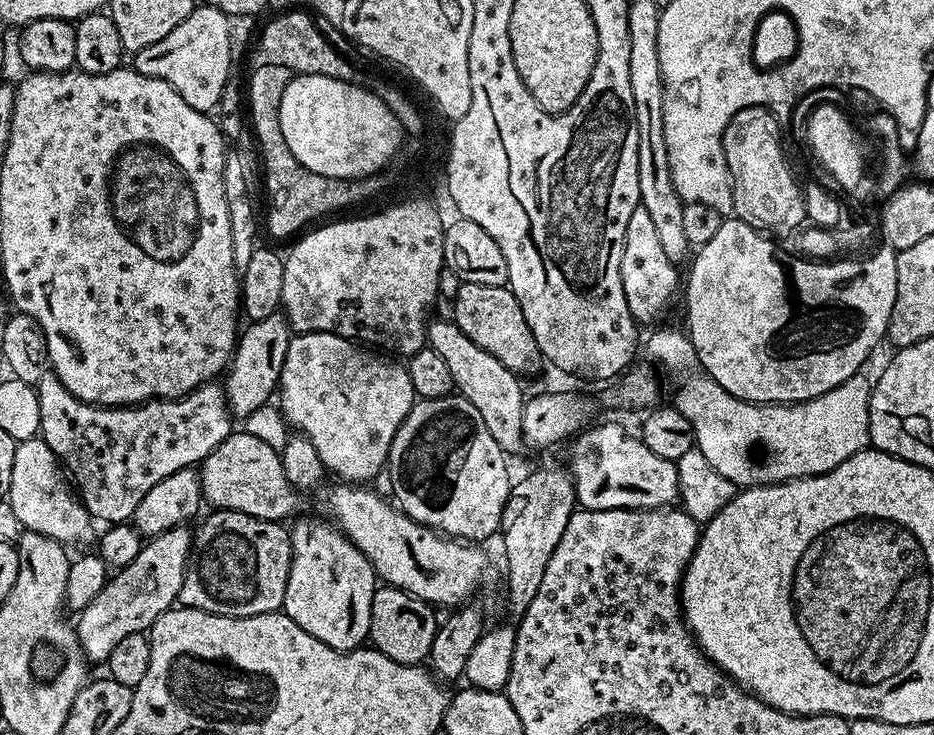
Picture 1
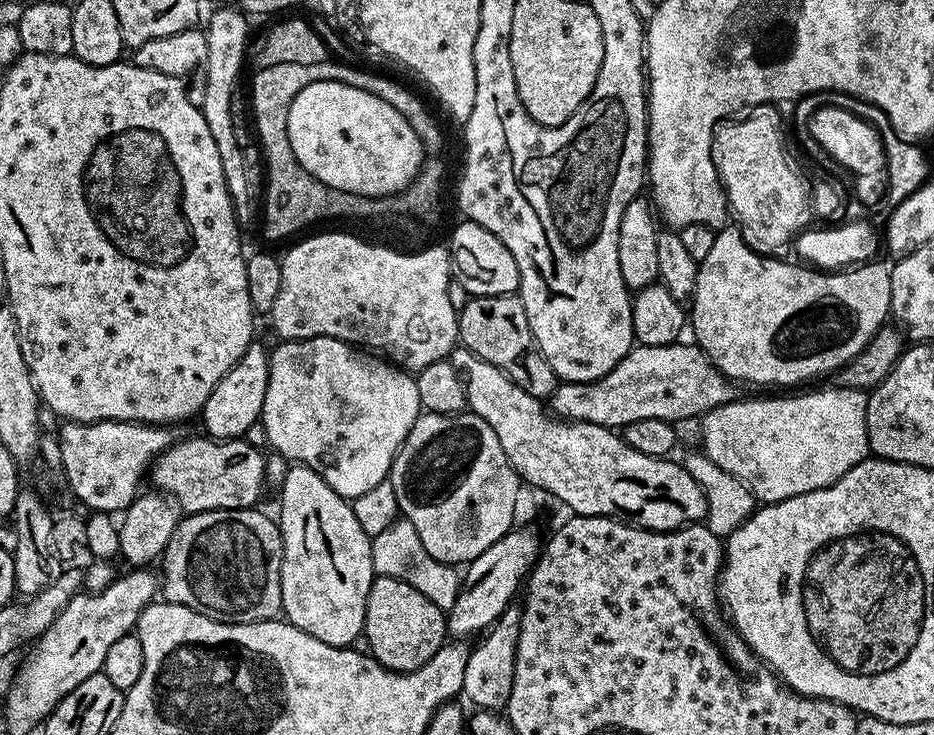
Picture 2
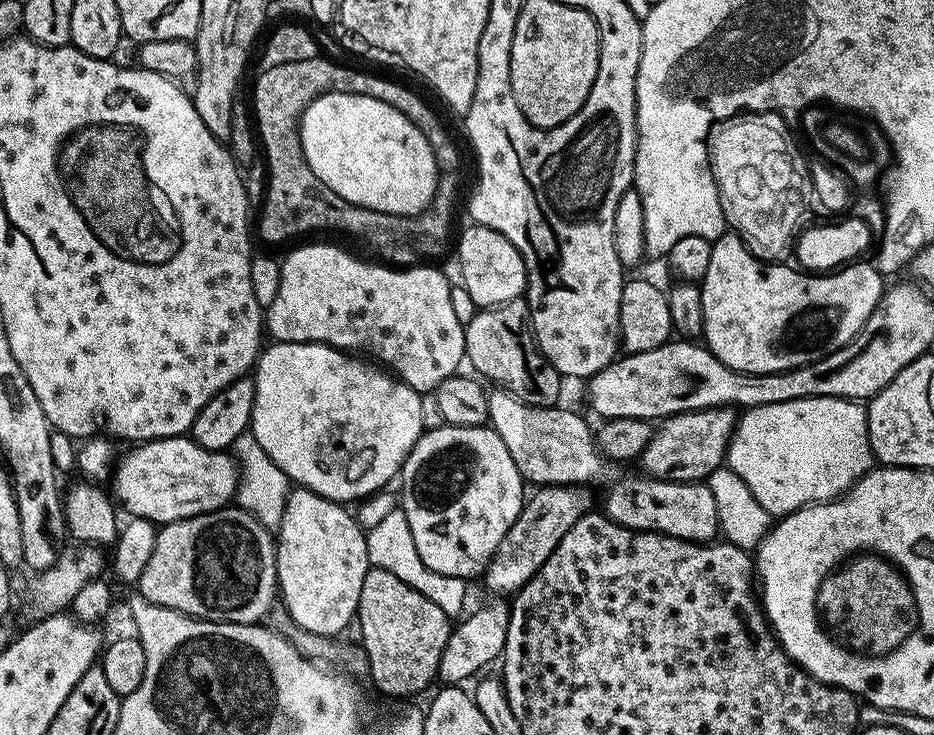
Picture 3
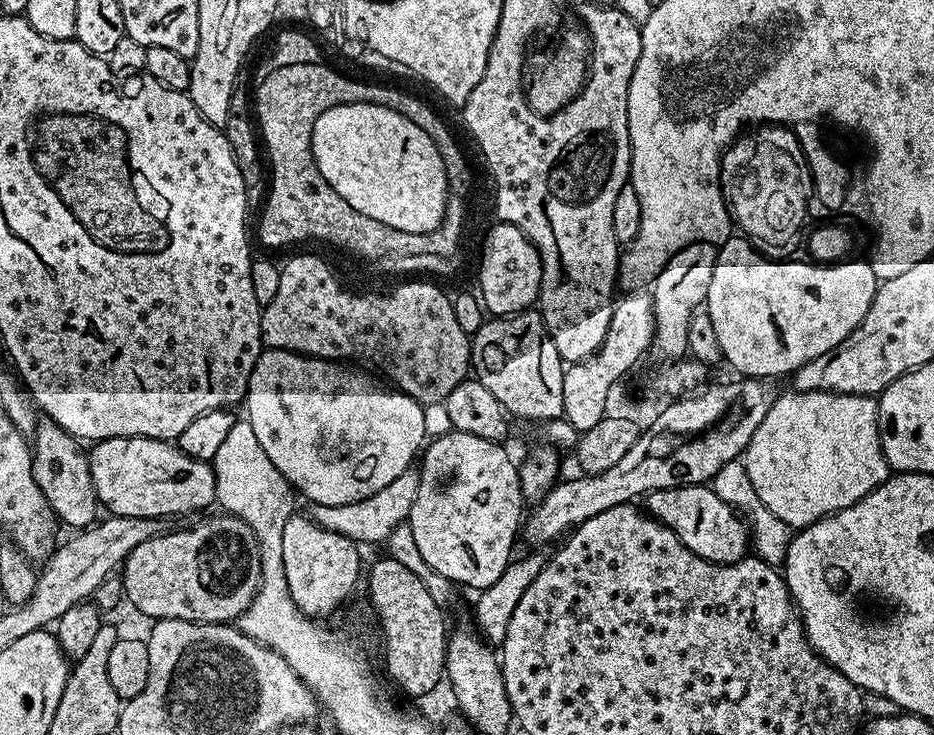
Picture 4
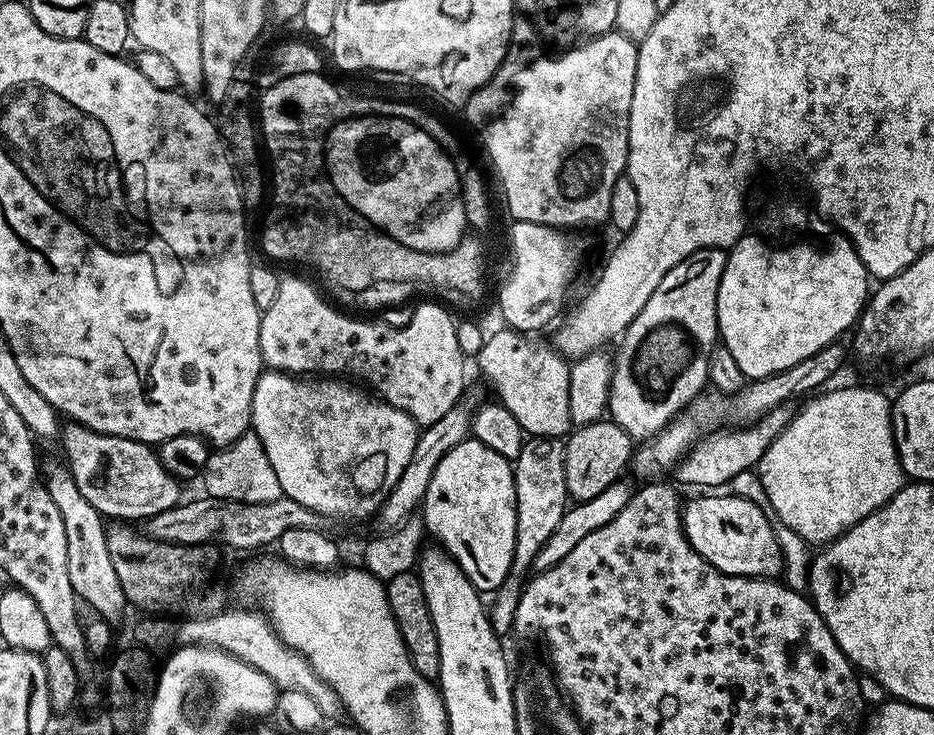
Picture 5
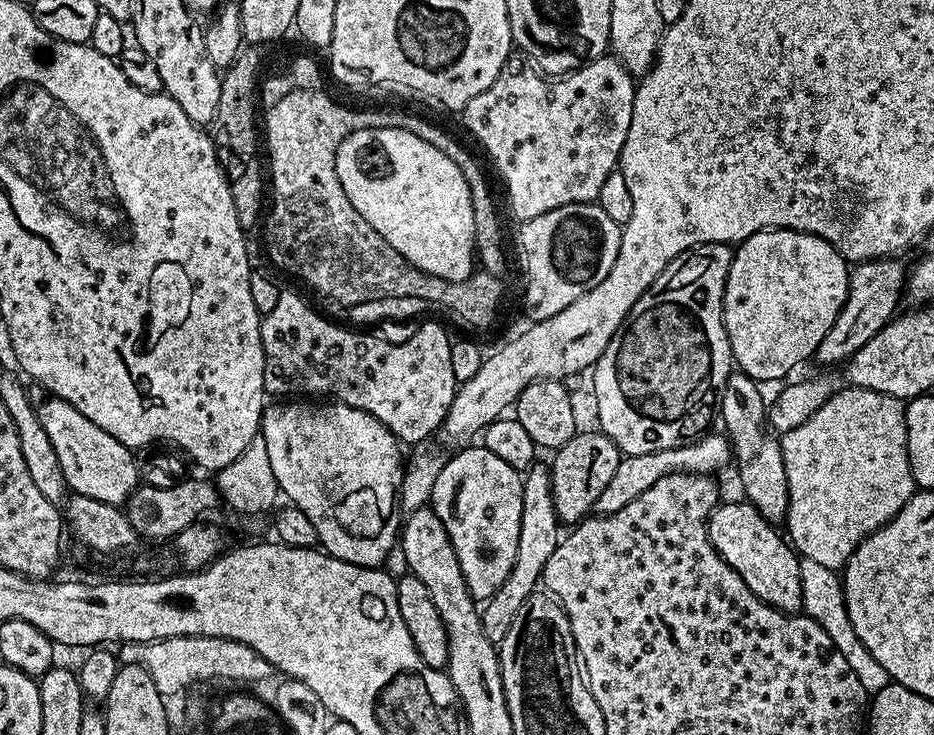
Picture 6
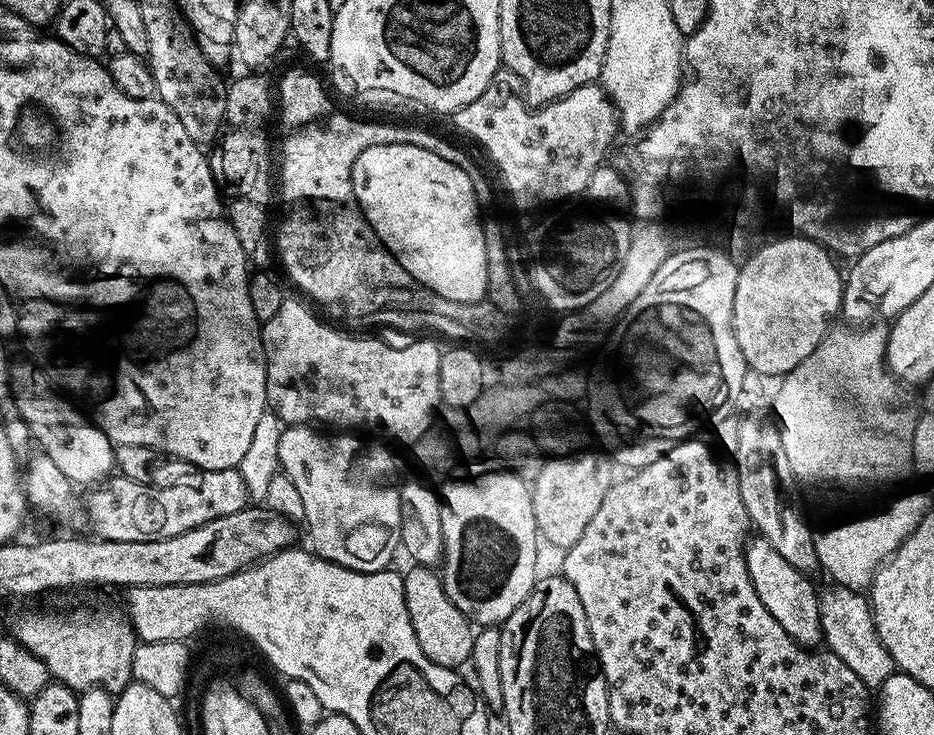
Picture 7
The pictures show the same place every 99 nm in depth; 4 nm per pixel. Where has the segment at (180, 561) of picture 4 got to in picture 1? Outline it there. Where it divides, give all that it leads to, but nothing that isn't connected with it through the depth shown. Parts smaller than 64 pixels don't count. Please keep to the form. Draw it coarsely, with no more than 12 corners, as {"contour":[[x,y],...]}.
{"contour":[[216,510],[195,525],[179,603],[281,611],[283,523]]}

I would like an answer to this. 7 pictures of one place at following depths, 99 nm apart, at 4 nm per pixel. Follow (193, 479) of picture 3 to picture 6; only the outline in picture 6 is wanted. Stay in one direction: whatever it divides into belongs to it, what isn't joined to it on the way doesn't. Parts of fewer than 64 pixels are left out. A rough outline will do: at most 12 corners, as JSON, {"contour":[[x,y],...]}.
{"contour":[[51,394],[35,405],[67,487],[123,505],[133,449]]}

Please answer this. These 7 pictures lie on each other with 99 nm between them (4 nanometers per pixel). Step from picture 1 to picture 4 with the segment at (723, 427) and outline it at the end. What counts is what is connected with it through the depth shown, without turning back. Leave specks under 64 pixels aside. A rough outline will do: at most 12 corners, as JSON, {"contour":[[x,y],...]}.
{"contour":[[777,395],[742,453],[799,530],[890,475],[876,400]]}

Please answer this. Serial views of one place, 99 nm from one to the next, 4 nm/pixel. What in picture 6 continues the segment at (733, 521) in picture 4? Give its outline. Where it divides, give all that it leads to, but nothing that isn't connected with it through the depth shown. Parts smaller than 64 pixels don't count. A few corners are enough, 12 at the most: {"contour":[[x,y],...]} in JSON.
{"contour":[[753,504],[708,516],[714,550],[762,602],[796,614],[801,557]]}

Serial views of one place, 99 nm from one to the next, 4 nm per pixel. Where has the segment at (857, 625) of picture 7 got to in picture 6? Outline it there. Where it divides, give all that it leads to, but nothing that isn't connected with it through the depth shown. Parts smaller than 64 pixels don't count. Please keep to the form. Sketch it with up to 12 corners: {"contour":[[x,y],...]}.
{"contour":[[801,559],[803,615],[830,634],[869,694],[890,682],[862,646],[841,577]]}

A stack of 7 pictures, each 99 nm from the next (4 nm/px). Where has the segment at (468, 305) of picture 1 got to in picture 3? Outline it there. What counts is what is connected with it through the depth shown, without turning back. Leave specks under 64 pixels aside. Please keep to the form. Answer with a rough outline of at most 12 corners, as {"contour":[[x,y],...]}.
{"contour":[[527,299],[464,326],[471,371],[550,408],[562,377],[540,353]]}

